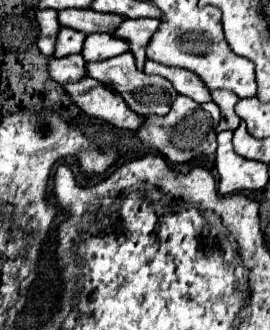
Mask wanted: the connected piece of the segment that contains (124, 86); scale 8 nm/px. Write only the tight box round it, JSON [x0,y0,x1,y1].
[88,51,178,115]

